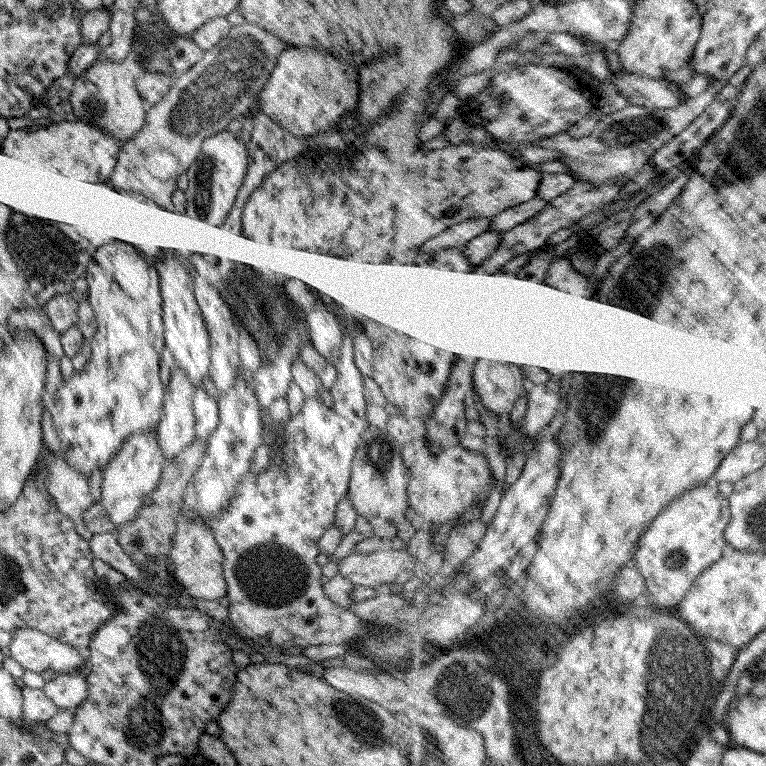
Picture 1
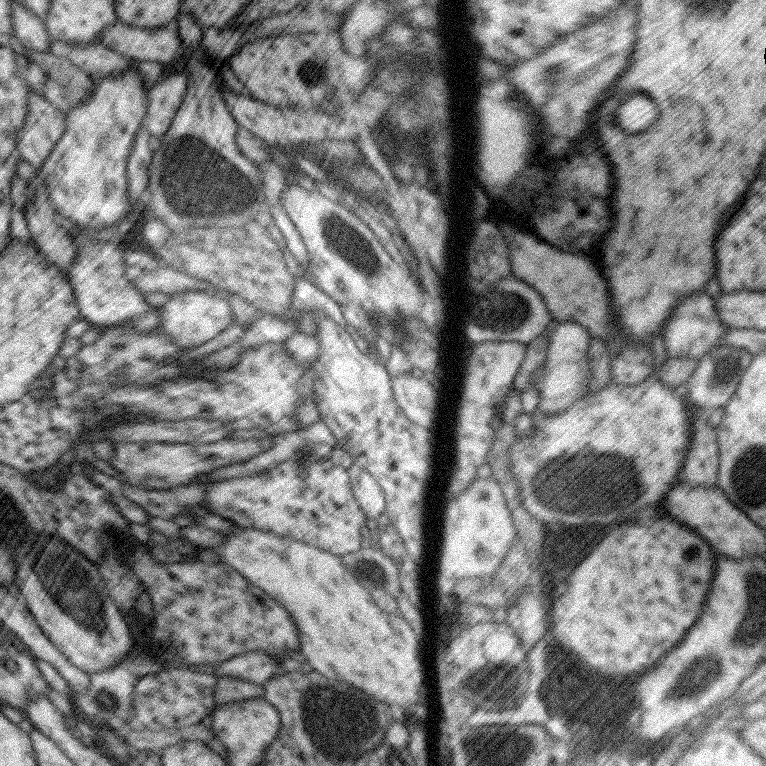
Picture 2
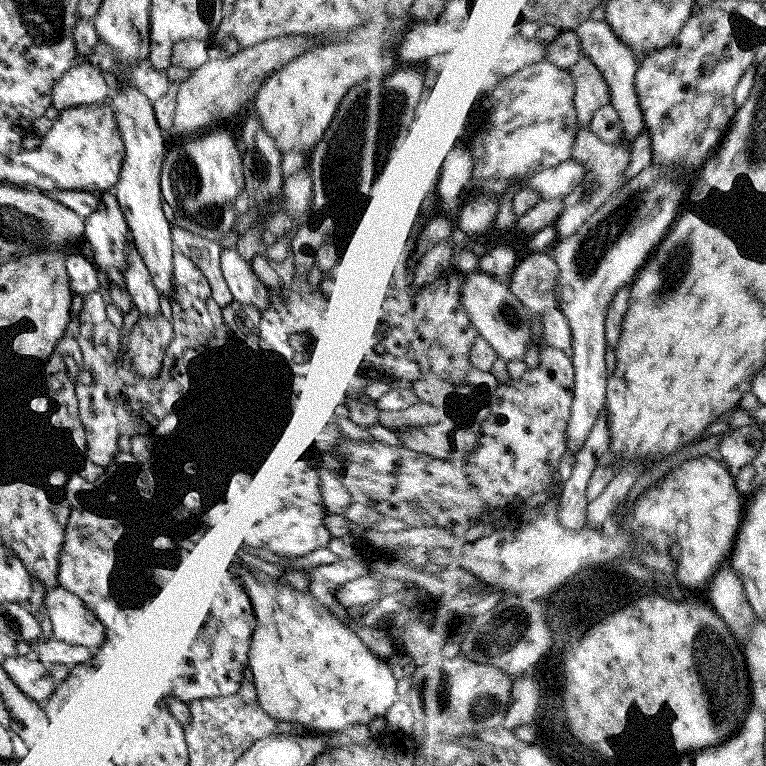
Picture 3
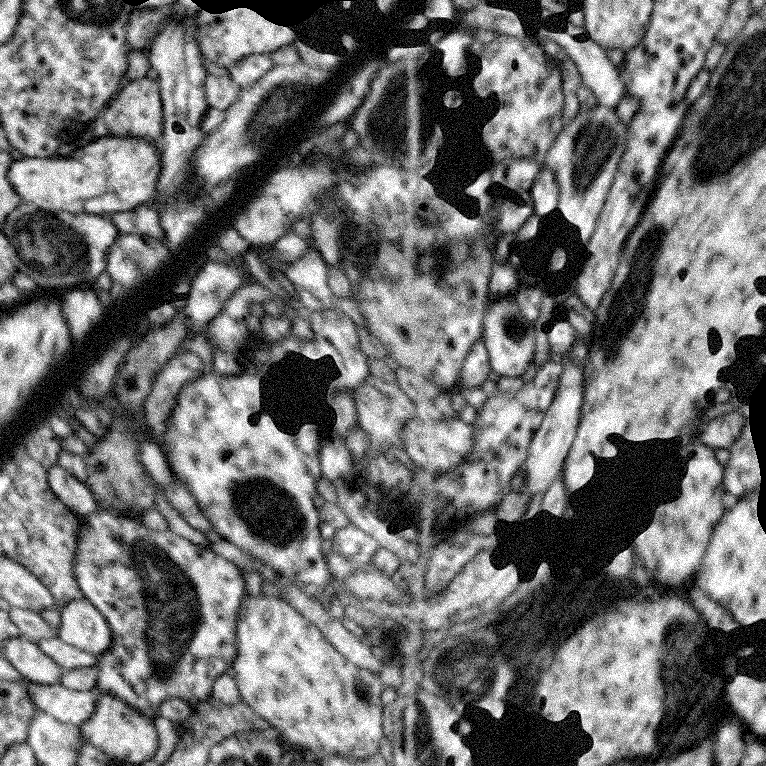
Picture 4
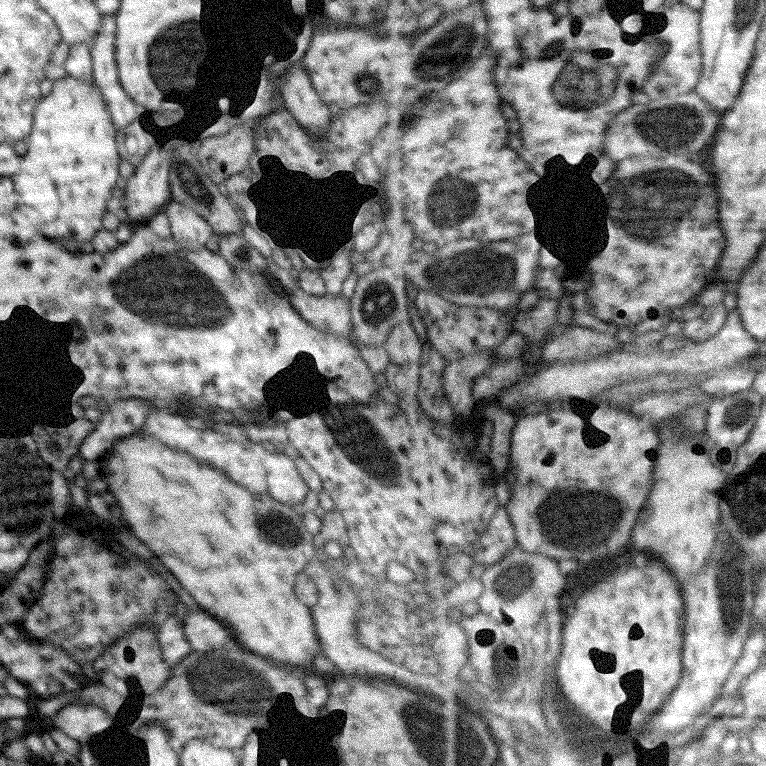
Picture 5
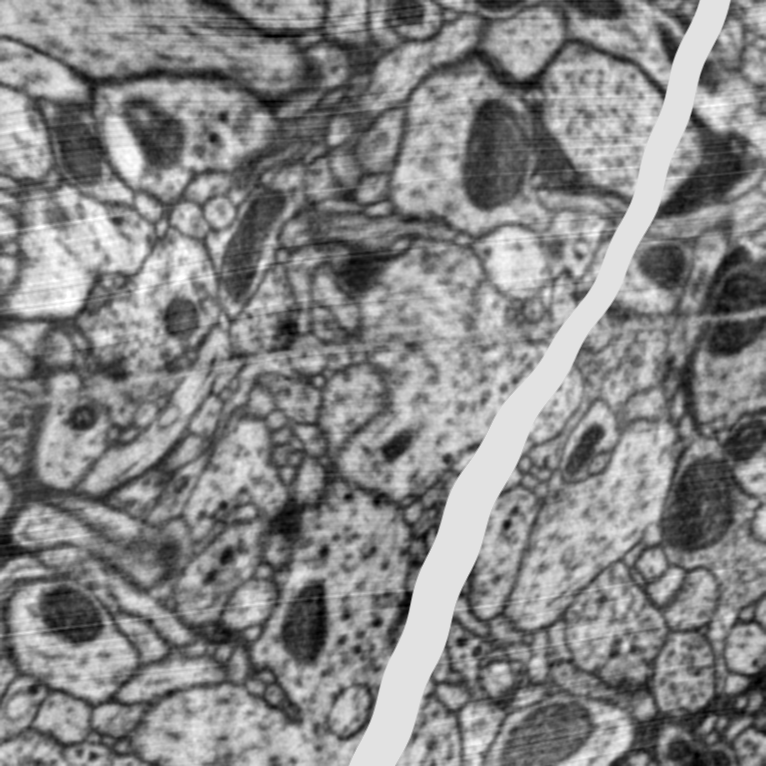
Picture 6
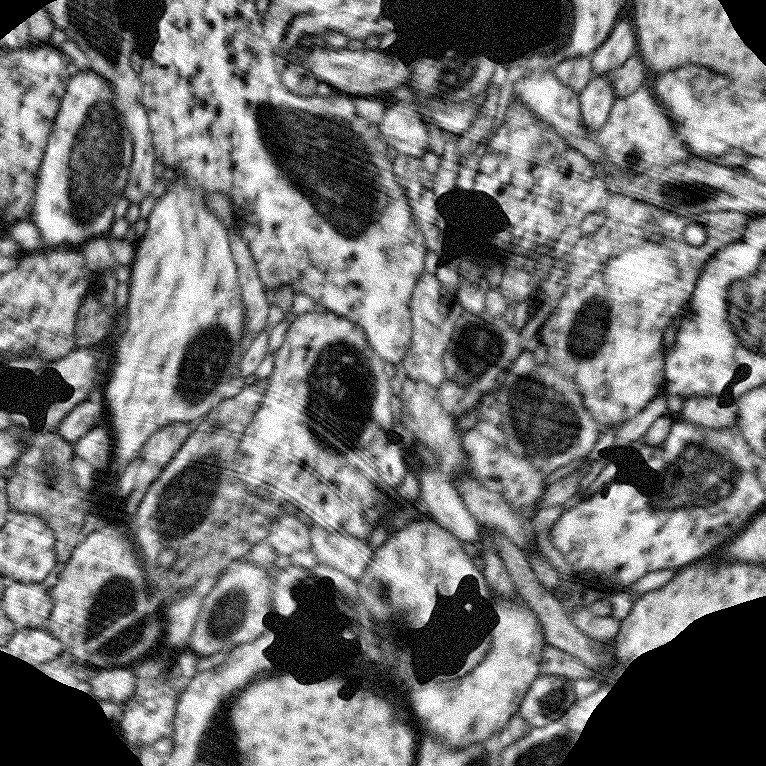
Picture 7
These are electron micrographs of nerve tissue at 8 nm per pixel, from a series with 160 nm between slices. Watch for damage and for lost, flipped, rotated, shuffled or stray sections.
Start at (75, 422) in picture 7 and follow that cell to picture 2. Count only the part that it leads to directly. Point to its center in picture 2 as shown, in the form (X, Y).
(228, 692)

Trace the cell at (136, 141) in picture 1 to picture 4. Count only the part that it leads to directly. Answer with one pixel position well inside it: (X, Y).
(276, 117)

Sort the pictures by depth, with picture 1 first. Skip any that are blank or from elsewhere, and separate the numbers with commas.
1, 4, 3, 2, 6, 5, 7

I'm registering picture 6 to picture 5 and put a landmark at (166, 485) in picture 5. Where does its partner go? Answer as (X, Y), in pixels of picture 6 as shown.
(517, 609)

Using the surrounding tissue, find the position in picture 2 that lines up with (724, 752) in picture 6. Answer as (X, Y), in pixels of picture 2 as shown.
(76, 761)

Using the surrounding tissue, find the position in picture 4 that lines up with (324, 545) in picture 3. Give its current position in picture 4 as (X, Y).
(311, 537)

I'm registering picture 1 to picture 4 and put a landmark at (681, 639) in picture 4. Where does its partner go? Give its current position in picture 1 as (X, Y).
(668, 644)

